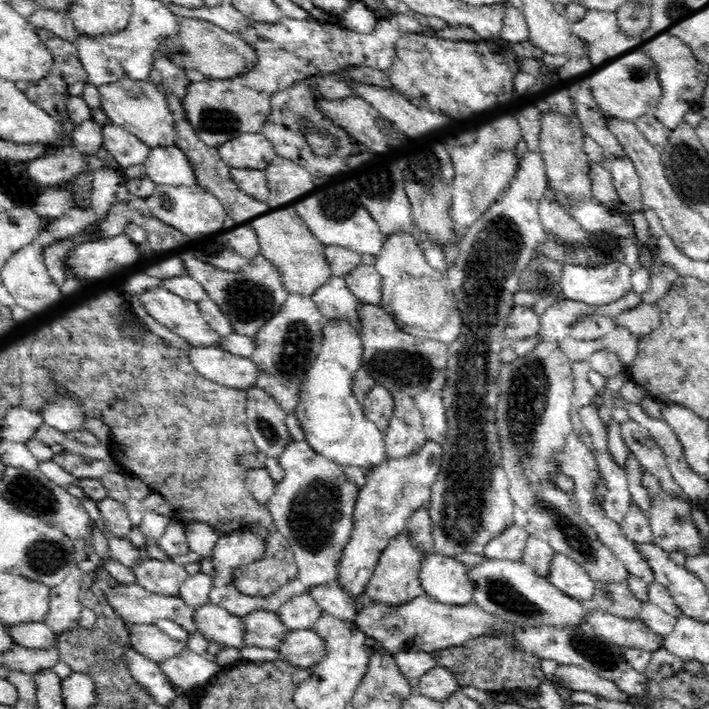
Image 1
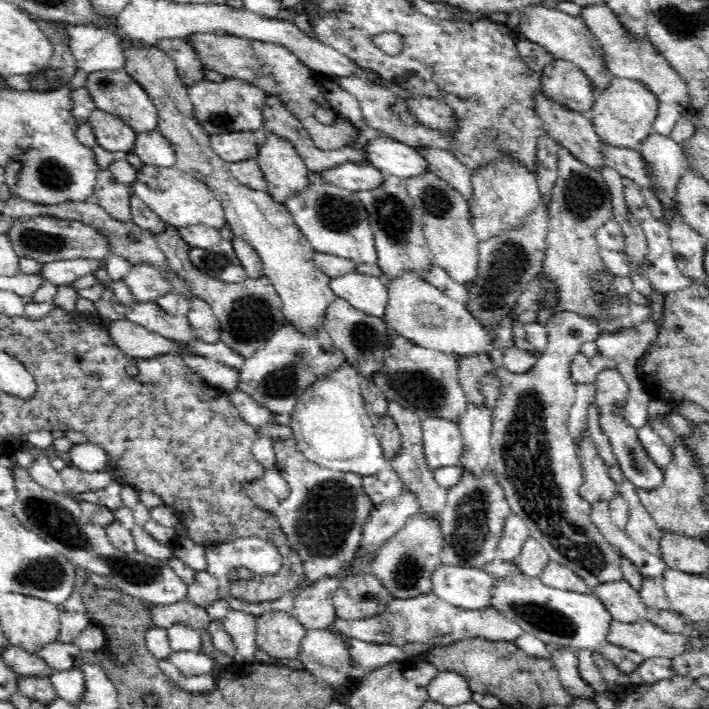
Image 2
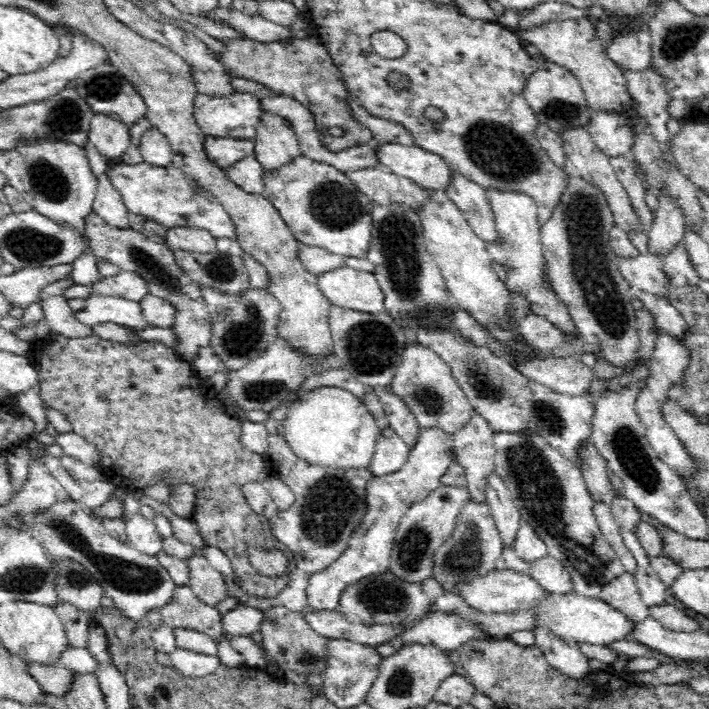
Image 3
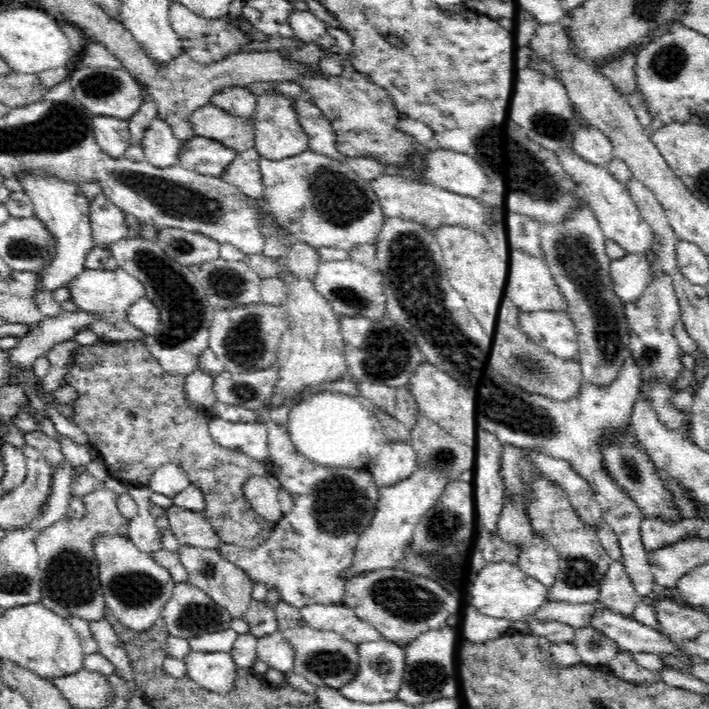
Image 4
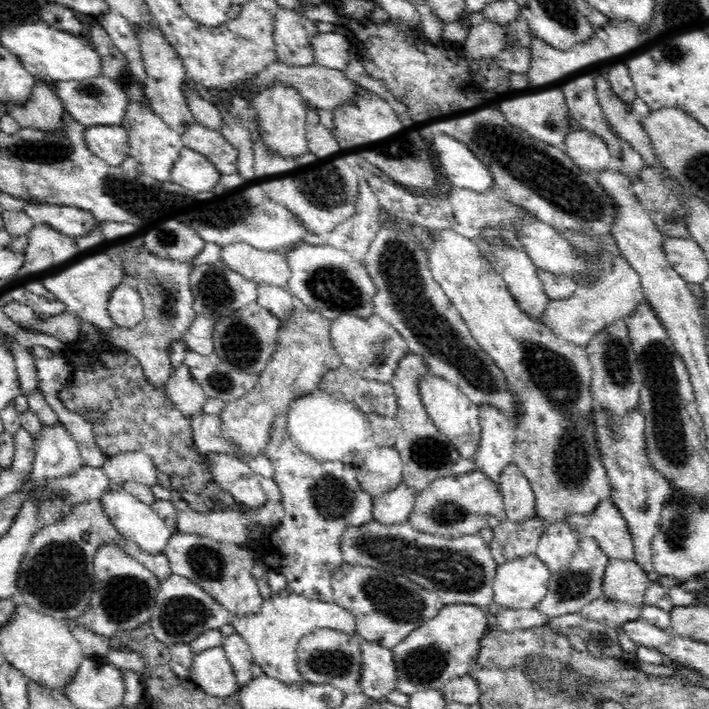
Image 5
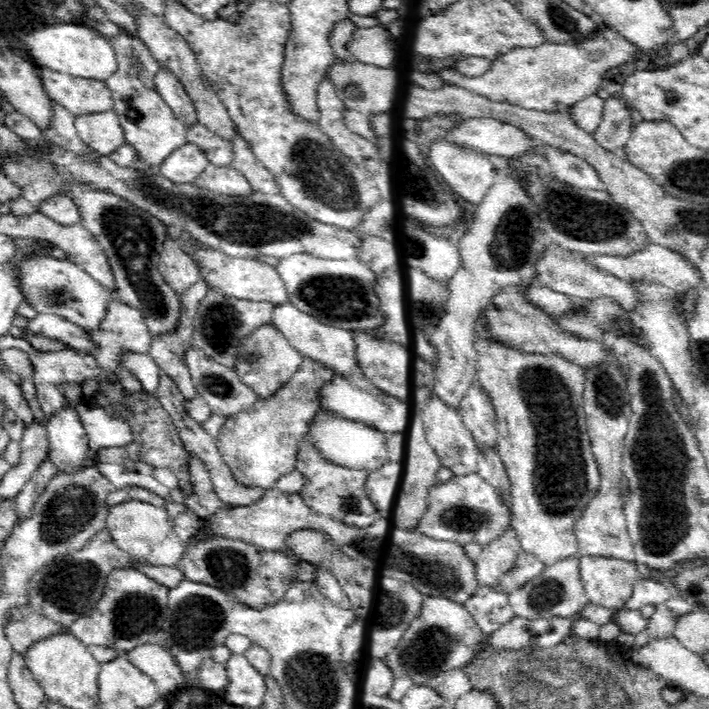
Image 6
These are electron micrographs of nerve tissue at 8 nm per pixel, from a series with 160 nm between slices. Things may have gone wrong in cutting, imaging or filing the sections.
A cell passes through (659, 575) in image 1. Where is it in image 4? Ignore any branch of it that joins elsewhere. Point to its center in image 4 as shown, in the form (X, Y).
(705, 586)

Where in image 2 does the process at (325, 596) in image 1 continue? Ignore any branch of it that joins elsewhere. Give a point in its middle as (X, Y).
(360, 596)

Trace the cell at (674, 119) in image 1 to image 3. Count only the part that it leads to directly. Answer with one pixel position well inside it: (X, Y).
(648, 85)

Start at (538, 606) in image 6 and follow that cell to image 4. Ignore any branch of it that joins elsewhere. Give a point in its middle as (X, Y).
(584, 560)

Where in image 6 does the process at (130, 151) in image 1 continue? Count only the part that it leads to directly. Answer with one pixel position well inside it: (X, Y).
(103, 132)

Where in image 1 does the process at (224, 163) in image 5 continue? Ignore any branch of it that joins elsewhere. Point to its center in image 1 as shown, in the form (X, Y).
(219, 111)

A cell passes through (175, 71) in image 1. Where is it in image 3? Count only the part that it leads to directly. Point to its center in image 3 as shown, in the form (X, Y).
(208, 75)

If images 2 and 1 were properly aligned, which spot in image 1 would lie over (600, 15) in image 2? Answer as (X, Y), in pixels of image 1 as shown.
(605, 26)

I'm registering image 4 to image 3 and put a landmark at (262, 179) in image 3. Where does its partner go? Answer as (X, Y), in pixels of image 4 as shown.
(269, 179)

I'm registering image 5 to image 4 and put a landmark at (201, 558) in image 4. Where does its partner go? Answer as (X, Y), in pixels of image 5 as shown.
(193, 553)

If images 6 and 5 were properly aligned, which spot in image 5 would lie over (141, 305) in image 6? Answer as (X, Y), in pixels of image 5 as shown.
(128, 290)

